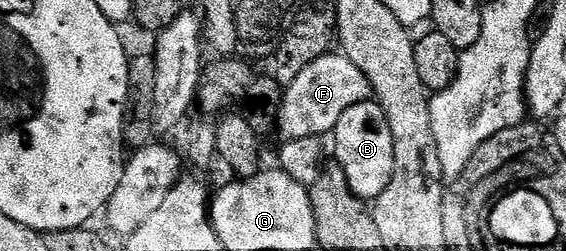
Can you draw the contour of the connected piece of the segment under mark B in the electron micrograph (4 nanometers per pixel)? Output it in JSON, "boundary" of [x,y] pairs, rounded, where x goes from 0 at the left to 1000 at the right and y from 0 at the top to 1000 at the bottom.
{"boundary":[[[663,394],[641,398],[640,410],[613,430],[604,470],[597,470],[592,542],[594,637],[608,665],[606,713],[622,749],[627,781],[645,805],[663,801],[675,757],[689,741],[689,709],[696,693],[696,582],[684,454]]]}

